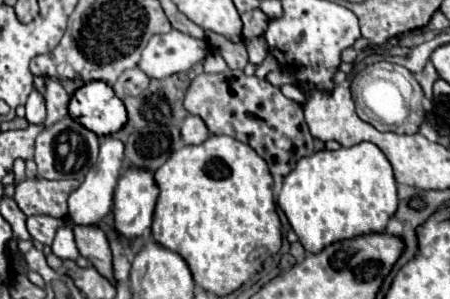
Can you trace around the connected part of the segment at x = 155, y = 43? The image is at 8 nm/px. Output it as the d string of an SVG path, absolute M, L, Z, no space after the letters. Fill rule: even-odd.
M171 29L169 33L153 35L147 43L139 67L153 79L163 79L175 73L185 73L209 55L205 39Z

